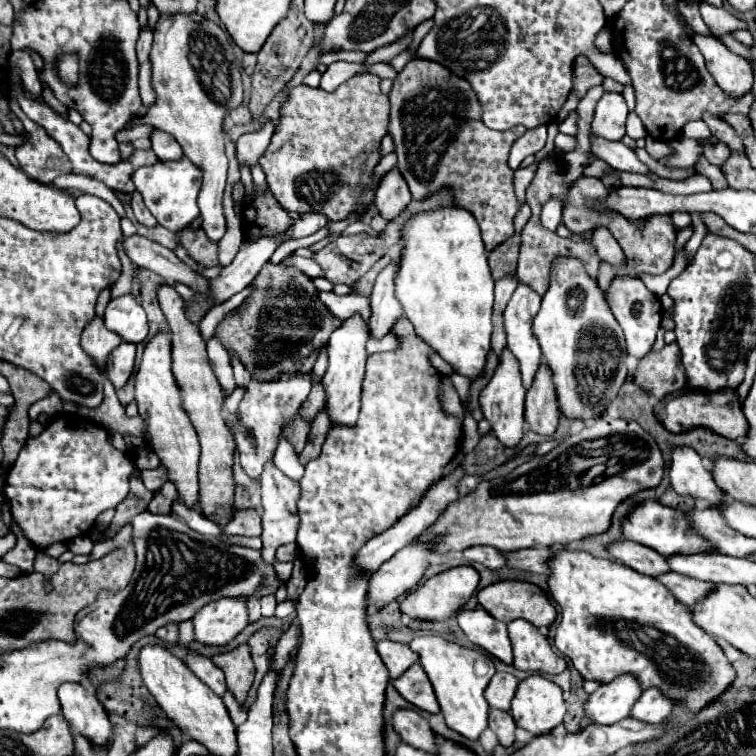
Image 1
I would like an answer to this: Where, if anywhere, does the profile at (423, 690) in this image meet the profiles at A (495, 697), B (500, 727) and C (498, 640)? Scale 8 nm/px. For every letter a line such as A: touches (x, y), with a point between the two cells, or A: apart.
A: apart
B: apart
C: apart

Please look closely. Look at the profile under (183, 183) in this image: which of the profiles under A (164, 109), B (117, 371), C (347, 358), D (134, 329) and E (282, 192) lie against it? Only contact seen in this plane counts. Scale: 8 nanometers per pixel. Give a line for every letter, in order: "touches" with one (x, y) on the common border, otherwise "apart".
A: touches (200, 184)
B: apart
C: apart
D: apart
E: apart

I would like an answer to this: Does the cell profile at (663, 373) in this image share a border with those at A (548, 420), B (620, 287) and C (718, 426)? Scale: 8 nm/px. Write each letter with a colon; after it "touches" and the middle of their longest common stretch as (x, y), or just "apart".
A: apart
B: touches (644, 356)
C: touches (673, 392)

